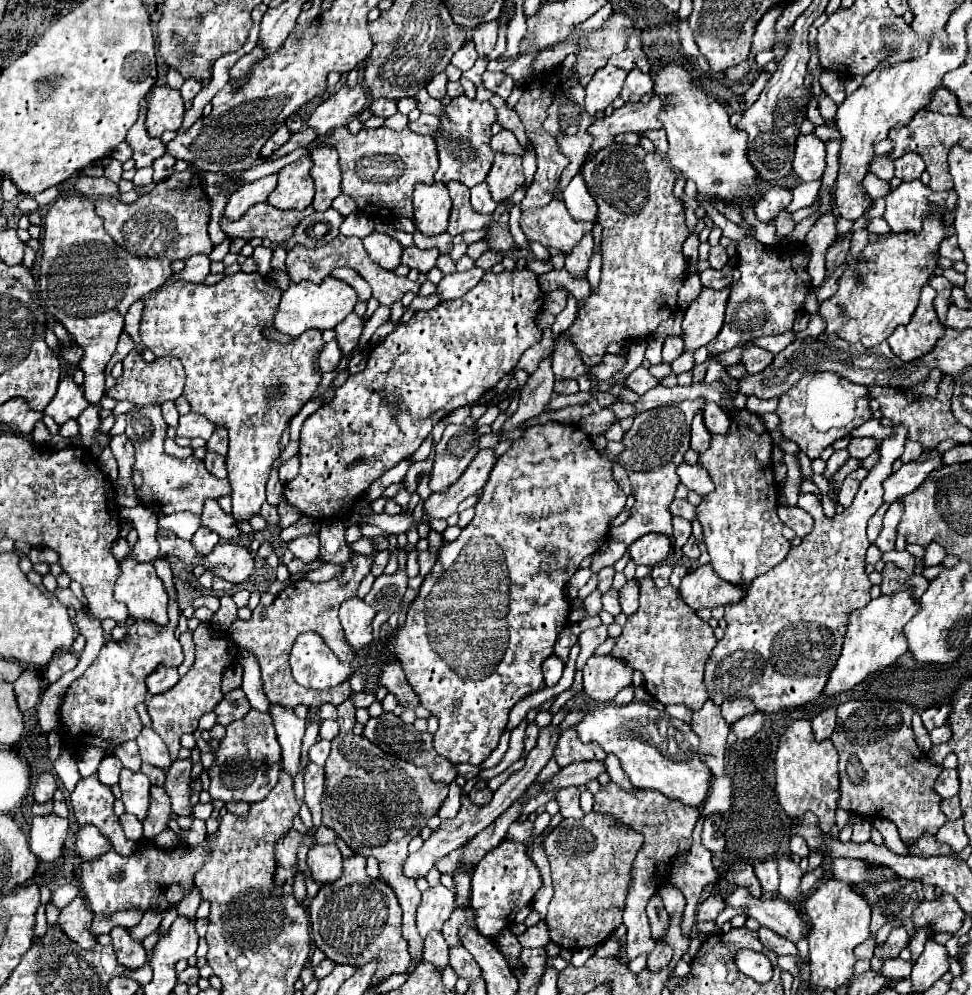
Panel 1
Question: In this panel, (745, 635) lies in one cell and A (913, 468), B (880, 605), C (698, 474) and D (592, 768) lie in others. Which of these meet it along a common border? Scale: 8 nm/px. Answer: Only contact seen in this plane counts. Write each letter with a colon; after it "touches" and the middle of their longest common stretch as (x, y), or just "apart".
A: touches (882, 488)
B: touches (842, 641)
C: apart
D: apart

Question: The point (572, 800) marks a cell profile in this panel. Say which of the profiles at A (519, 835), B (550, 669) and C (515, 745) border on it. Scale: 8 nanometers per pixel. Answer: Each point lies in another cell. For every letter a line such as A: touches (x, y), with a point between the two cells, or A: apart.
A: apart
B: apart
C: apart

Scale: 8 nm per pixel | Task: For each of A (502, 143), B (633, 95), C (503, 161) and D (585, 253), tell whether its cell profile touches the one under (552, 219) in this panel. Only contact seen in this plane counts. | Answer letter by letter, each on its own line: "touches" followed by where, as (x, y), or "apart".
A: apart
B: apart
C: apart
D: touches (579, 243)

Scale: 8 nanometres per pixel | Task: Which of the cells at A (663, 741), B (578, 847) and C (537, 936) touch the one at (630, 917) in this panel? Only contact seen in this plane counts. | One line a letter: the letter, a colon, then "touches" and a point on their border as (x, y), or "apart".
A: touches (669, 797)
B: touches (635, 855)
C: apart

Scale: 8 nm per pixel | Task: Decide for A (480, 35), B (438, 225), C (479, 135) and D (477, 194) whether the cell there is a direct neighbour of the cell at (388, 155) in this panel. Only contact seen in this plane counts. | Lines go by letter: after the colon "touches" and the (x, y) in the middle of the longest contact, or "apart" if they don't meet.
A: apart
B: touches (412, 196)
C: touches (438, 157)
D: apart

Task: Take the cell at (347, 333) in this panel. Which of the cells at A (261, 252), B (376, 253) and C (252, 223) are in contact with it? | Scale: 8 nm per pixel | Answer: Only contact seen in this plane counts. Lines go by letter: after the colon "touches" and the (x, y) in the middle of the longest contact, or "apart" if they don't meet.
A: apart
B: apart
C: apart

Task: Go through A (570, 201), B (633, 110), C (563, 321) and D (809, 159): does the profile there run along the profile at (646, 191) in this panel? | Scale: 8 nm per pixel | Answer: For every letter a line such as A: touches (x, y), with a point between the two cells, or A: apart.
A: touches (590, 195)
B: touches (600, 148)
C: touches (574, 320)
D: apart

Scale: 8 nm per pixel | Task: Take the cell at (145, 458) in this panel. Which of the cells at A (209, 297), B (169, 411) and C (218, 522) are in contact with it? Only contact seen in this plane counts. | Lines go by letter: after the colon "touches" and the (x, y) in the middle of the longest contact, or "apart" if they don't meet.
A: touches (229, 486)
B: touches (162, 415)
C: touches (204, 502)

